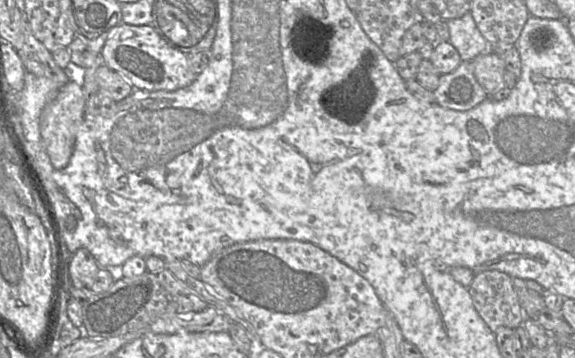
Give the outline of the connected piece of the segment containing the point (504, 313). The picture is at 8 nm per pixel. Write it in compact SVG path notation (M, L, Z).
M484 270L475 274L468 287L475 310L493 333L500 327L515 330L528 320L512 278L503 271Z

